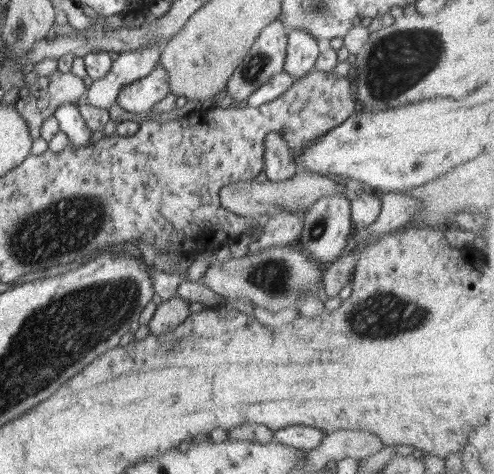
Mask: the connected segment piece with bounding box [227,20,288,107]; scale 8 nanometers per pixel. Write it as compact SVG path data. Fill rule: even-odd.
M276 20L262 29L262 32L246 53L244 60L235 68L227 82L228 95L232 96L234 106L245 105L252 93L283 70L287 55L287 36L288 34L286 34L284 25L280 20Z

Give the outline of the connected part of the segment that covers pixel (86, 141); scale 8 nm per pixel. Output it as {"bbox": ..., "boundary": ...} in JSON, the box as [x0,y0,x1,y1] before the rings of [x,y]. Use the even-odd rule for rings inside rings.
{"bbox":[53,103,95,147],"boundary":[[[57,103],[53,116],[58,120],[59,131],[68,136],[69,144],[86,147],[94,143],[95,133],[88,129],[78,106],[74,106],[74,103]]]}

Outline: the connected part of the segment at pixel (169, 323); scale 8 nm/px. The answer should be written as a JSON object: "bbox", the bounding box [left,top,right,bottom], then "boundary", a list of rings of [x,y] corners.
{"bbox":[148,295,192,335],"boundary":[[[175,295],[166,302],[157,306],[149,321],[148,328],[151,334],[162,335],[180,326],[192,312],[188,309],[190,304]]]}

